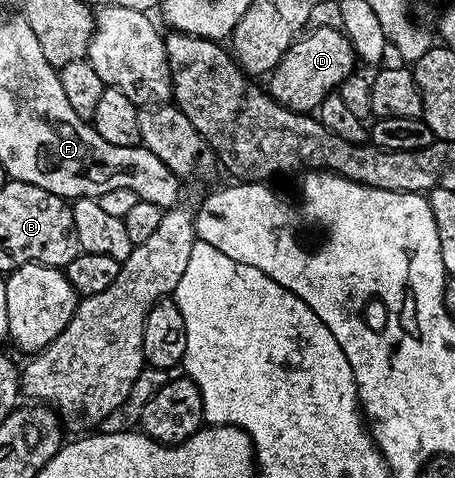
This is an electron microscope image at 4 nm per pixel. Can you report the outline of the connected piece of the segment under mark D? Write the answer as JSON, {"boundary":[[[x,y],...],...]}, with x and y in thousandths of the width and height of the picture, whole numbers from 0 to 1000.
{"boundary":[[[749,61],[684,63],[662,73],[629,105],[615,136],[587,169],[587,190],[600,209],[640,226],[644,234],[692,236],[708,211],[732,199],[752,169],[776,157],[774,117],[778,126],[774,88]]]}

